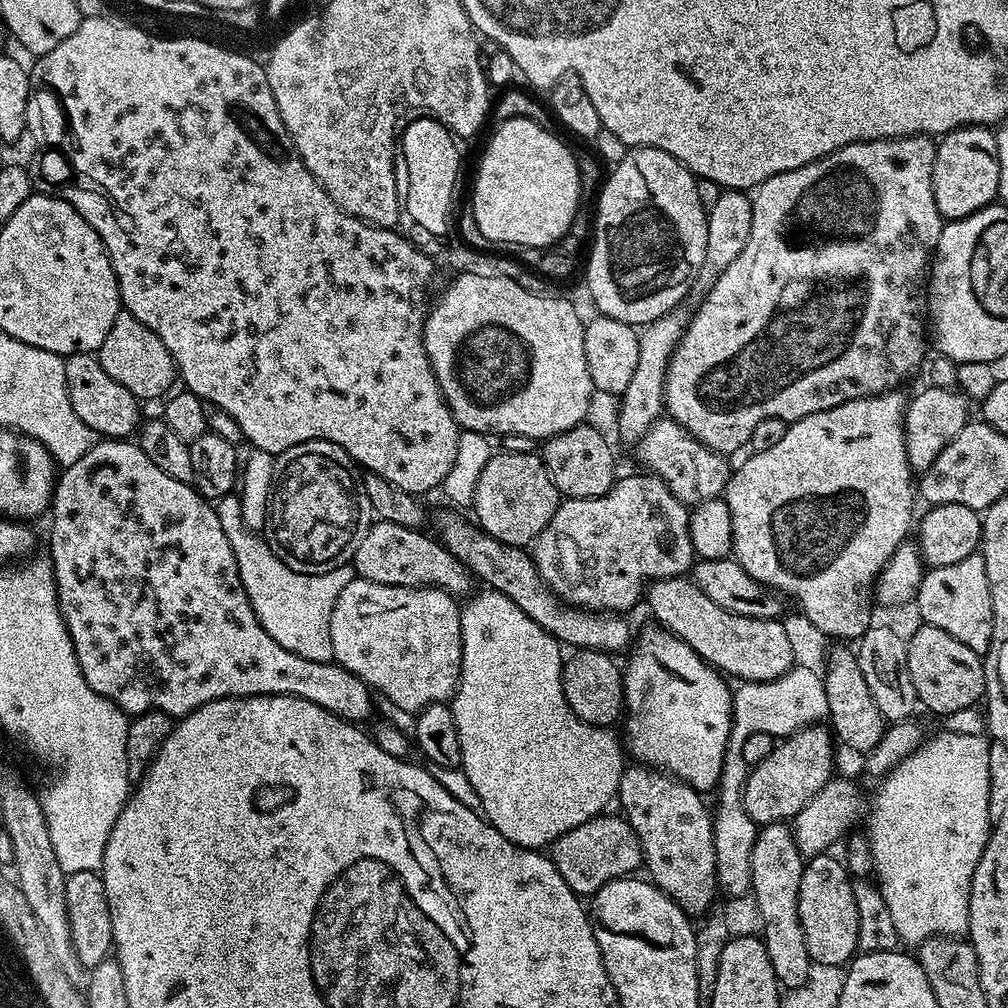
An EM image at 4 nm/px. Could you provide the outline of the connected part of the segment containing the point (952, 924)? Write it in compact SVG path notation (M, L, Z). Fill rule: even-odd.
M940 732L937 736L929 735L919 748L910 755L897 768L893 768L887 776L879 781L880 789L872 800L872 809L868 812L868 829L866 835L870 842L870 850L874 854L874 880L878 885L881 896L886 900L887 909L890 910L891 919L899 939L905 944L919 946L923 940L932 936L947 936L960 938L967 933L968 915L970 914L970 886L974 878L974 870L978 866L978 858L982 858L982 850L988 841L990 831L990 754L988 753L988 740L983 735L975 736L972 732Z

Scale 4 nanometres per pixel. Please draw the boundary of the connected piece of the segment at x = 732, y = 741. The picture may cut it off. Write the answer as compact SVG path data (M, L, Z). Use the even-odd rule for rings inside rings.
M794 666L786 674L770 682L745 680L732 693L732 729L724 755L724 765L716 795L712 829L714 830L714 858L716 882L725 897L746 895L752 891L752 851L758 826L744 809L744 782L749 765L744 763L742 746L750 734L770 734L787 738L804 726L819 725L828 715L826 686L819 671Z

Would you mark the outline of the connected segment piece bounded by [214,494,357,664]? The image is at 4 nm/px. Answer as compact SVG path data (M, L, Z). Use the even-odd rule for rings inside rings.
M239 495L222 496L215 501L214 507L218 522L222 522L226 542L230 542L230 550L234 550L240 581L250 598L250 606L254 606L254 614L262 630L266 630L266 634L270 634L278 646L302 658L329 663L332 660L330 614L334 614L334 602L338 602L338 594L342 594L342 590L346 590L346 586L357 579L356 569L351 564L343 564L318 574L290 570L290 566L286 566L286 562L274 554L267 539L259 531L246 526Z

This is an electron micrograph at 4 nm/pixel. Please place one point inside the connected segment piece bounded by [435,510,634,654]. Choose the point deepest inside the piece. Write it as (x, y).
(502, 568)

